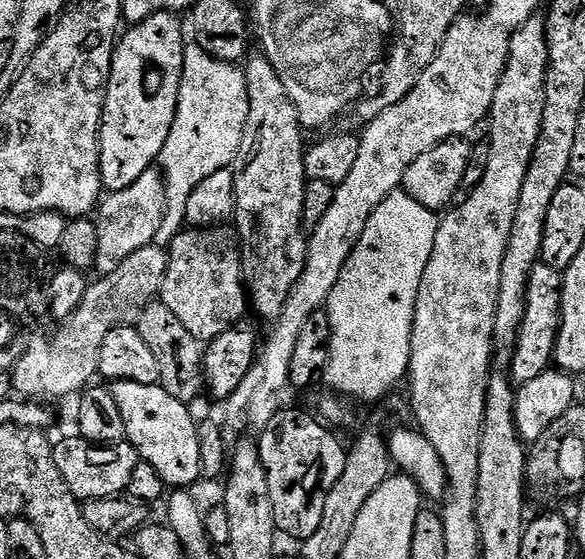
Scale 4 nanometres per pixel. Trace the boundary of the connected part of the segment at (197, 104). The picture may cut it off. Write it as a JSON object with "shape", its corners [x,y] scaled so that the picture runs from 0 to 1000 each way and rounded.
{"shape":[[[335,82],[320,84],[311,120],[311,152],[304,163],[301,211],[294,218],[287,254],[280,254],[280,268],[270,277],[268,299],[275,306],[277,320],[284,326],[284,374],[277,385],[277,401],[267,411],[265,438],[289,440],[306,415],[320,406],[321,347],[328,347],[328,340],[335,340],[335,333],[342,333],[349,318],[393,301],[398,286],[402,292],[407,265],[414,258],[422,211],[424,161],[419,127],[405,114],[391,114],[362,104],[362,97]]]}

